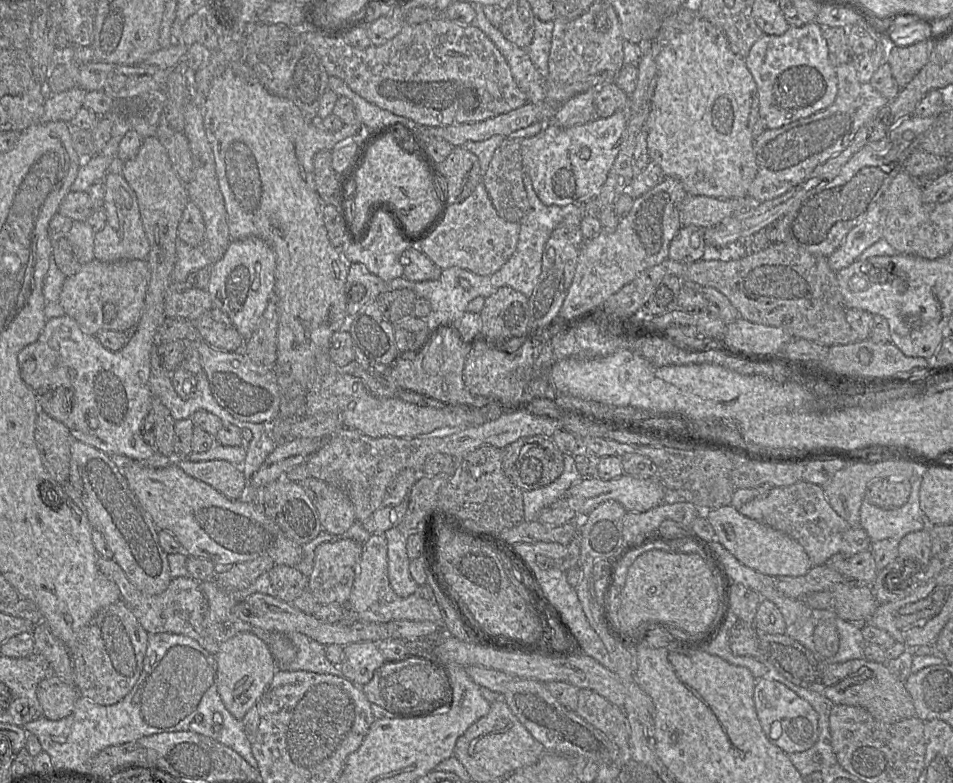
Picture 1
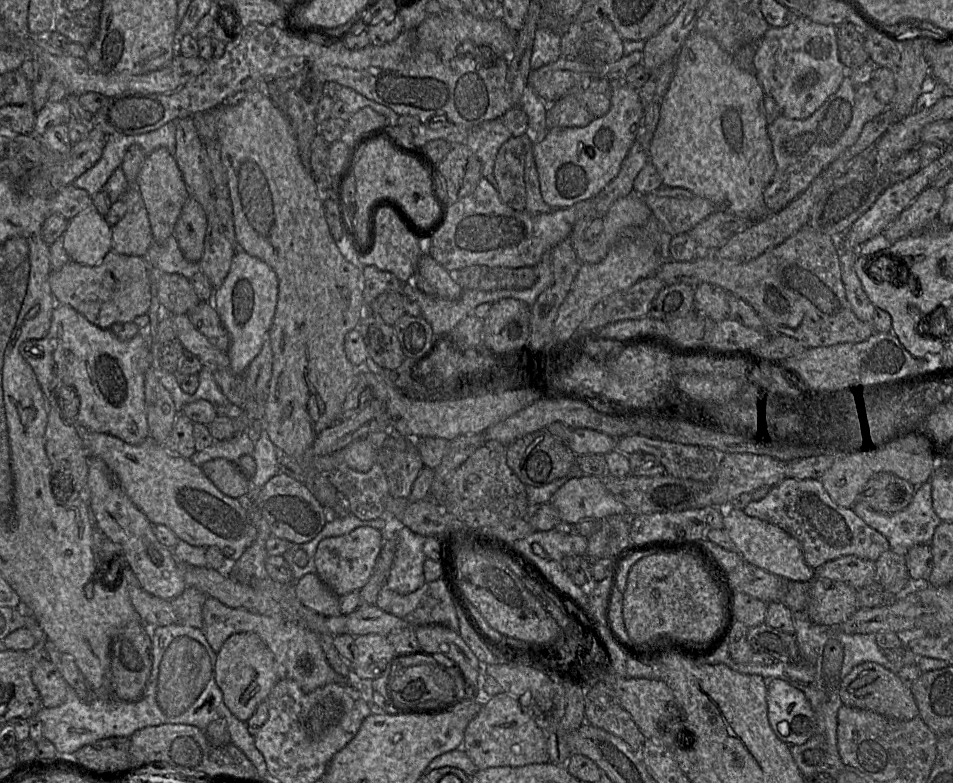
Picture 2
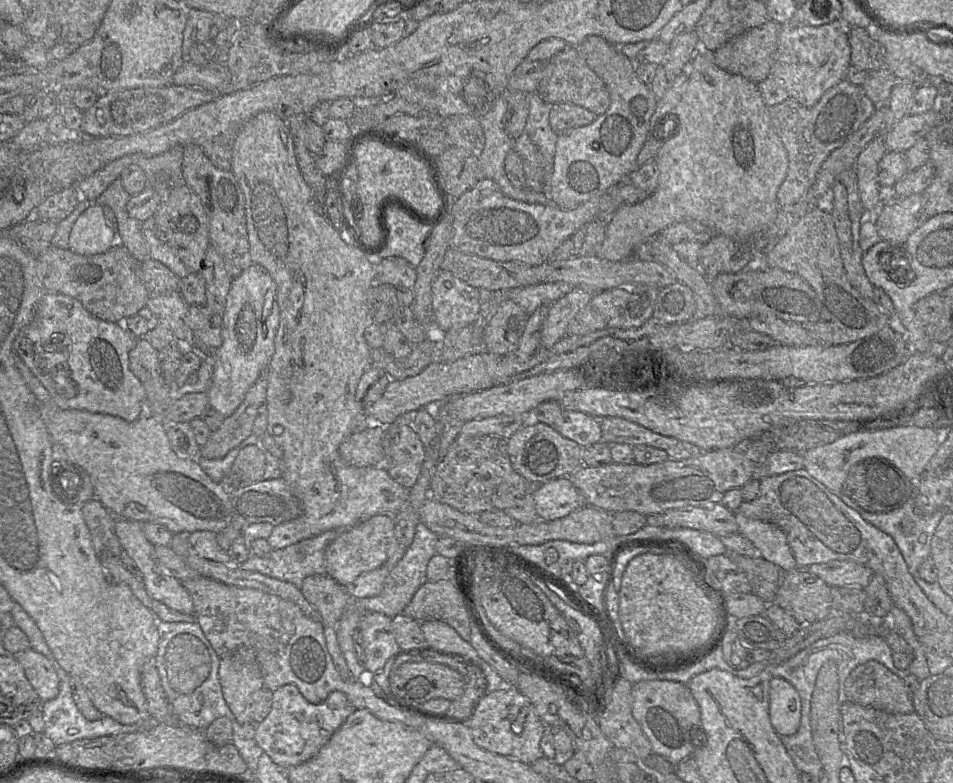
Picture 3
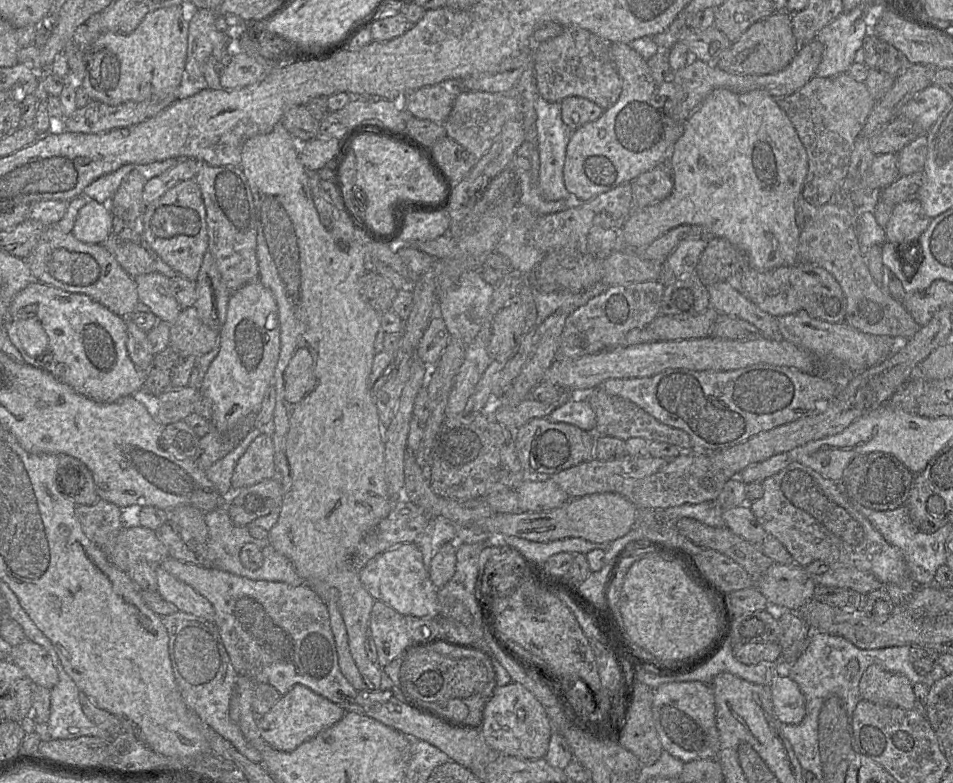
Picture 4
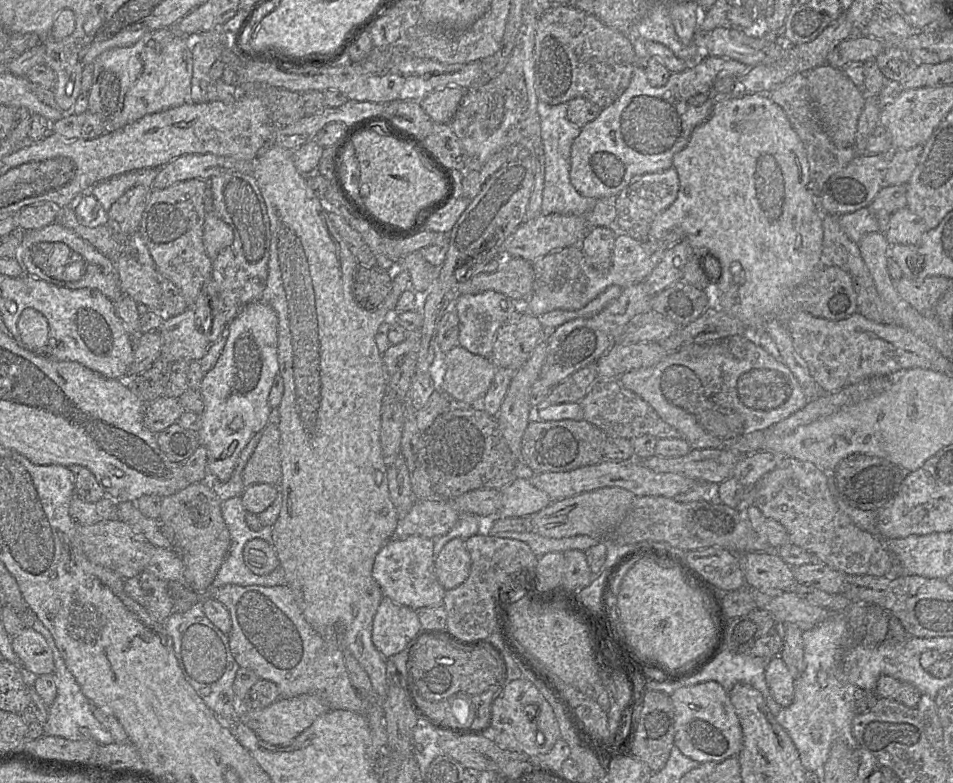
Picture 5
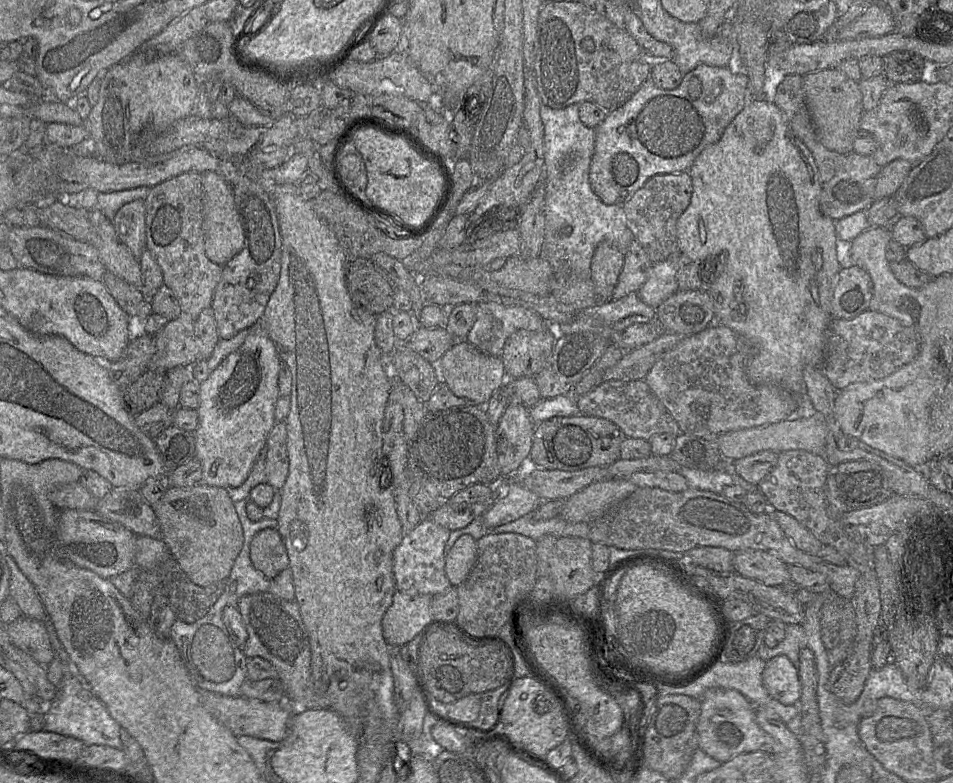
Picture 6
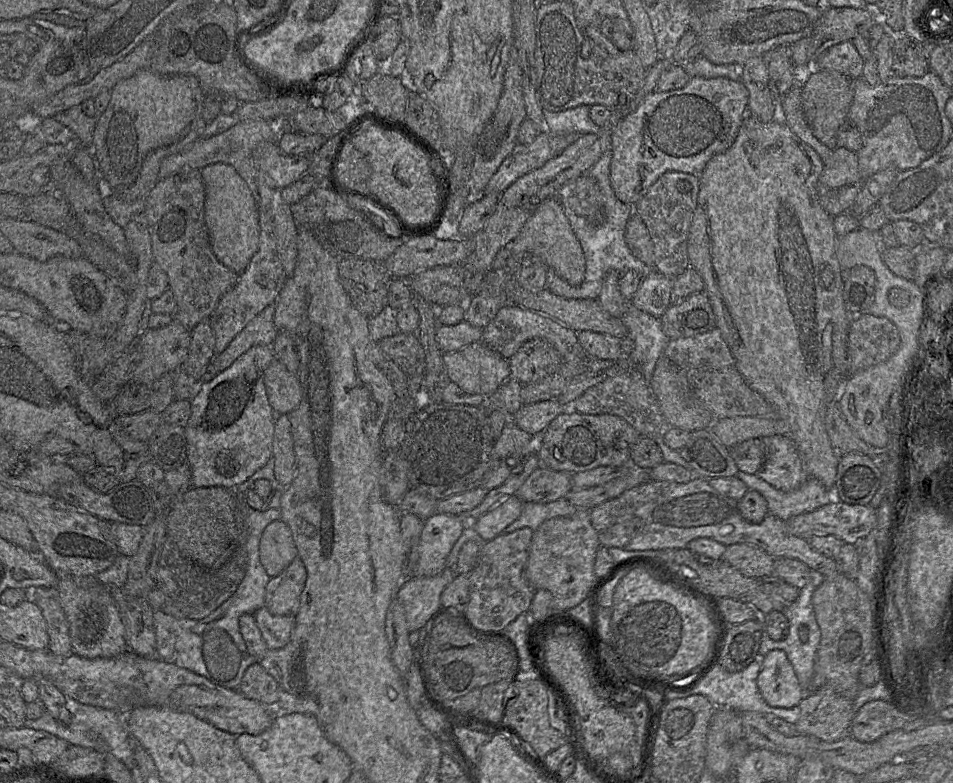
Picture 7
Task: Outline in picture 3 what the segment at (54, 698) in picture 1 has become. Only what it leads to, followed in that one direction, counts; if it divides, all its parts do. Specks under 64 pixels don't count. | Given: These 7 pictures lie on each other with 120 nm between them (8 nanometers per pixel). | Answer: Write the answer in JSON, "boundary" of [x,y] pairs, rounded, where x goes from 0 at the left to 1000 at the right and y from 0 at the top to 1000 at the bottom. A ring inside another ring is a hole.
{"boundary":[[[34,828],[14,837],[24,852],[26,862],[41,891],[57,893],[63,883],[63,868],[54,845]]]}

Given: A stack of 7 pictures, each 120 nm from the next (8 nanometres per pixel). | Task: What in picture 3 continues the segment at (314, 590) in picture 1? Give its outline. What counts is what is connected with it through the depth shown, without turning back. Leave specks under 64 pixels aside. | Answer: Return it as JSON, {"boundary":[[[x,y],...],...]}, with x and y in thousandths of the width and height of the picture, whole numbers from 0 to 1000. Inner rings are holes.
{"boundary":[[[393,658],[359,677],[341,702],[342,734],[357,747],[364,748],[379,733],[401,723],[413,688],[413,659]]]}

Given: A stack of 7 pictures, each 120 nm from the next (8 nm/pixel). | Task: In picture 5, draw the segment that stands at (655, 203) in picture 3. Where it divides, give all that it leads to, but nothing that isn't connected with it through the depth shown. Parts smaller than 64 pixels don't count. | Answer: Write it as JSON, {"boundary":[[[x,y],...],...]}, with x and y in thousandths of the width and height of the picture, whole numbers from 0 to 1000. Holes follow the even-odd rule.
{"boundary":[[[803,120],[754,126],[745,149],[727,166],[719,189],[707,198],[705,209],[712,227],[711,249],[708,257],[683,285],[682,304],[695,305],[705,292],[715,292],[718,298],[718,308],[722,309],[728,321],[736,317],[748,321],[754,328],[758,341],[757,349],[752,350],[752,363],[747,364],[753,369],[754,395],[778,410],[783,418],[782,425],[787,430],[791,430],[792,424],[804,425],[805,406],[815,406],[825,415],[834,400],[834,396],[825,395],[825,378],[832,368],[852,355],[863,341],[864,271],[859,262],[859,252],[848,240],[850,215],[845,188],[822,138]]]}

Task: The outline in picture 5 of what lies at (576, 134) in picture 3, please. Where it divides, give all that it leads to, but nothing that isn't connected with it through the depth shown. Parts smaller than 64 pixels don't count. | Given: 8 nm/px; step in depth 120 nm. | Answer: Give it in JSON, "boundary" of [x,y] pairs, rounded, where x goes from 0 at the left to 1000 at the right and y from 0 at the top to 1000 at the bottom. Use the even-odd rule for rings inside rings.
{"boundary":[[[743,72],[728,86],[704,95],[697,110],[686,111],[680,102],[677,82],[669,82],[659,112],[652,124],[642,134],[633,138],[624,153],[611,162],[610,170],[602,179],[598,215],[600,236],[614,252],[646,253],[666,226],[704,215],[707,198],[719,189],[727,166],[745,149],[751,132],[750,105],[762,98],[781,97],[788,87],[771,75]]]}

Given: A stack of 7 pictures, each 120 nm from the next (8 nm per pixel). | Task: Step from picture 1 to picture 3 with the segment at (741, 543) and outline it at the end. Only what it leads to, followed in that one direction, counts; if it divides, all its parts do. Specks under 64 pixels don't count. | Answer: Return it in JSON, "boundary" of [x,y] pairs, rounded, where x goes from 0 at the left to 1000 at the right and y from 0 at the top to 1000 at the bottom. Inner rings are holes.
{"boundary":[[[770,654],[774,681],[791,695],[800,713],[815,722],[822,731],[836,725],[825,682],[815,670]]]}

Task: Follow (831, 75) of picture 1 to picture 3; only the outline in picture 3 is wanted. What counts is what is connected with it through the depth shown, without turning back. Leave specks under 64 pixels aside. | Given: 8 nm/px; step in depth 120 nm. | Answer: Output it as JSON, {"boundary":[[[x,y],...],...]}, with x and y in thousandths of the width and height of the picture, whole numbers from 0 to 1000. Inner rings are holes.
{"boundary":[[[884,24],[858,34],[820,31],[816,59],[807,98],[813,101],[827,117],[828,125],[835,128],[845,137],[854,135],[868,115],[888,101],[890,87],[893,83],[890,34],[894,33],[889,33]]]}

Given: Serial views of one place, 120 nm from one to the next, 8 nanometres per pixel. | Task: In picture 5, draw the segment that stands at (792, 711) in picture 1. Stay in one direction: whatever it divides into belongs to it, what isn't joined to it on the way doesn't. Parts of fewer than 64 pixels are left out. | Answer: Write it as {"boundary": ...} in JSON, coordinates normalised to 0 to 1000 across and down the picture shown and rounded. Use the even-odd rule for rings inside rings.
{"boundary":[[[817,837],[806,843],[803,868],[813,895],[821,904],[827,903],[833,891],[834,866]]]}

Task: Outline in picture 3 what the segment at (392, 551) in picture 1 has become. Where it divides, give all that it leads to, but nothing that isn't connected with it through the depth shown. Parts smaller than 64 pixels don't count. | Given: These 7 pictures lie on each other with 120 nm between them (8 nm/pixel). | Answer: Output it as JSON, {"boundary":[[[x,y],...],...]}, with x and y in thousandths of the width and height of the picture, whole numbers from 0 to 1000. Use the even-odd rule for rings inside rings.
{"boundary":[[[440,668],[437,672],[435,683],[432,693],[427,700],[423,711],[408,729],[400,756],[391,762],[386,764],[368,764],[364,771],[364,778],[376,778],[380,782],[397,782],[409,789],[423,783],[425,775],[430,770],[437,755],[447,745],[447,727],[450,715],[456,709],[456,696],[460,685],[451,678],[446,670]]]}

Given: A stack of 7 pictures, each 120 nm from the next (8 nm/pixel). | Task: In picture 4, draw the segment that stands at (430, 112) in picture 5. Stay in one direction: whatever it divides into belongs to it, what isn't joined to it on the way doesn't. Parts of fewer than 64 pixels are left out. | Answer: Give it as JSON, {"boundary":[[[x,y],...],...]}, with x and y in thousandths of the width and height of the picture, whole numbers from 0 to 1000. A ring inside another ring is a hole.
{"boundary":[[[462,106],[426,119],[421,126],[421,135],[433,149],[466,158],[481,119],[486,116],[477,107]]]}

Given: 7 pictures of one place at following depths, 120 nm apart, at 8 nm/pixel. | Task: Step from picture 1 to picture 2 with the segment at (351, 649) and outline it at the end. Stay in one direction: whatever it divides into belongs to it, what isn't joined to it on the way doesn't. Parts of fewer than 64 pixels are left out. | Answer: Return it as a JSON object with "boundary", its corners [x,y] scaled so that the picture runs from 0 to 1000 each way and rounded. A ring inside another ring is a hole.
{"boundary":[[[398,810],[377,811],[369,822],[369,862],[376,867],[393,868],[403,858],[414,834],[406,812]]]}

